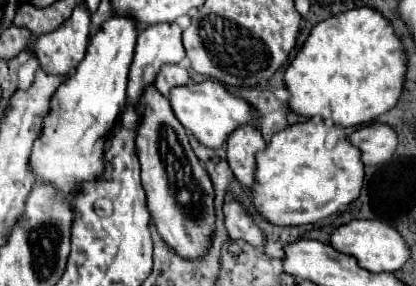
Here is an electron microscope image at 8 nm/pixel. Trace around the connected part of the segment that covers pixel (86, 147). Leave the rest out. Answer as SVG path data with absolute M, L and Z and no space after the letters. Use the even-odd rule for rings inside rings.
M111 17L105 23L101 23L97 33L91 35L85 59L79 63L77 71L53 95L51 113L43 123L41 137L33 145L29 165L39 181L53 181L55 187L59 187L61 191L71 191L77 189L85 179L97 179L103 173L105 141L111 127L115 127L115 121L119 119L127 101L125 89L127 89L127 75L129 75L129 65L133 61L135 43L137 43L137 21L133 17L129 19Z

